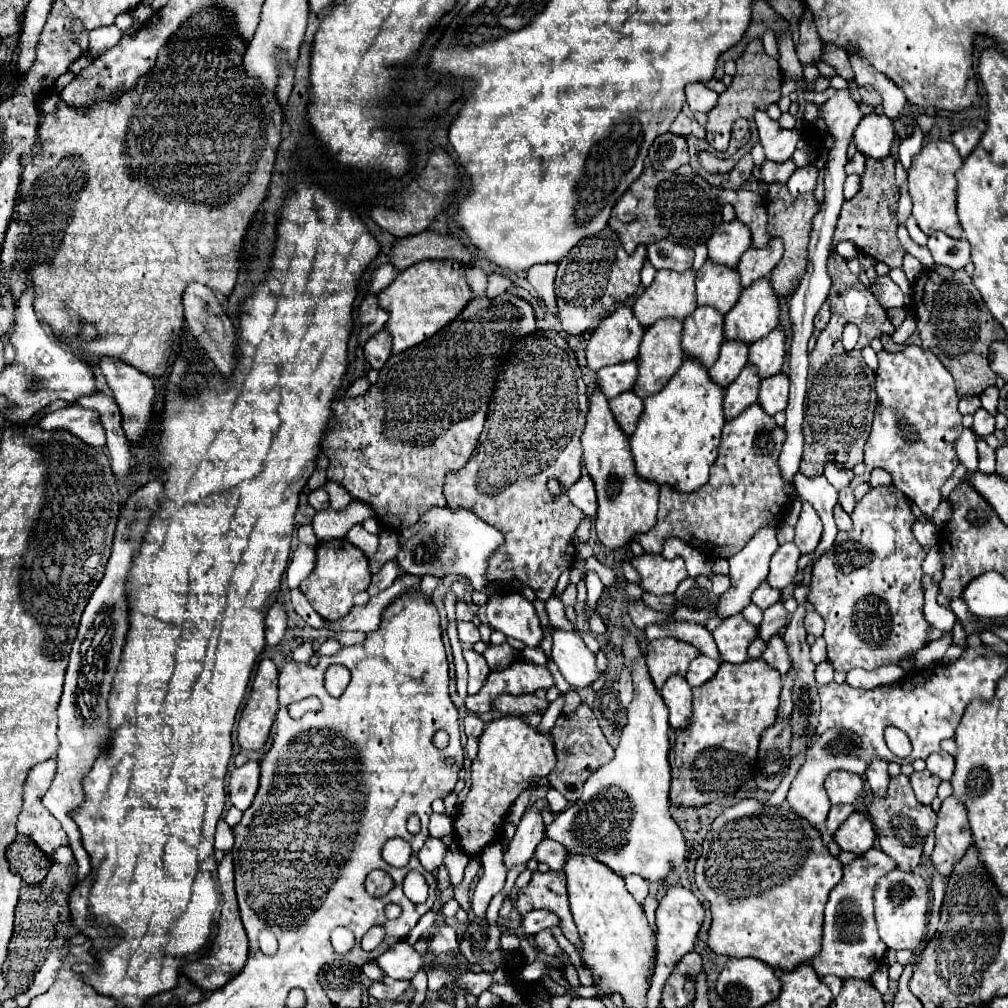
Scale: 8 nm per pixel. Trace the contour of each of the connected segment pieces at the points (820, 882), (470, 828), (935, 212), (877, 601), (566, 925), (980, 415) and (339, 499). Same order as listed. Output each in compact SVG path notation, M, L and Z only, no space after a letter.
M743 799L713 821L703 841L703 853L695 865L695 885L707 899L713 917L707 945L717 955L737 959L753 957L781 971L793 971L797 965L809 963L821 951L823 907L829 891L841 877L841 861L829 855L819 831L805 819L789 809Z
M501 717L501 719L493 719L483 735L479 737L479 753L471 765L471 787L467 797L459 803L459 813L453 819L453 829L455 829L455 841L459 845L459 849L467 855L481 855L483 849L487 845L491 845L497 837L501 837L503 833L503 825L505 825L505 817L513 805L513 801L527 789L527 783L531 777L547 777L547 773L551 773L551 769L555 767L555 749L553 749L553 741L551 735L539 735L535 727L527 725L521 717Z
M929 141L921 149L921 153L913 157L913 165L909 169L909 193L913 199L913 217L925 235L931 235L933 231L943 231L953 239L963 237L963 229L959 225L955 209L957 203L955 171L961 165L963 159L957 153L957 147L949 141Z
M889 485L889 487L873 487L857 505L855 505L855 511L851 513L851 519L853 519L853 529L849 533L845 531L839 531L837 533L837 539L833 543L833 549L829 549L829 553L825 553L825 557L819 557L815 567L813 567L813 577L811 577L811 593L809 593L809 603L815 605L815 611L823 617L825 621L825 641L827 641L827 661L833 665L835 671L851 671L855 667L861 667L861 669L877 669L881 665L889 665L889 663L899 663L899 659L903 655L913 655L917 653L925 643L927 643L927 633L931 629L931 625L925 621L923 617L923 591L921 591L921 577L923 577L923 569L921 569L921 563L925 559L925 549L917 543L917 539L913 537L911 533L911 525L915 521L915 515L911 513L911 507L905 499L905 495L895 487L895 485Z
M535 871L529 885L519 889L517 895L517 911L529 913L531 909L551 909L561 919L563 935L579 949L581 939L575 927L575 921L569 913L569 899L565 889L565 873L563 871Z
M979 409L979 411L975 413L973 431L975 431L979 437L985 437L985 435L995 433L995 417L989 415L985 409Z
M327 483L325 485L325 491L329 493L329 497L331 497L331 509L345 509L351 501L353 501L353 497L349 497L349 493L341 487L341 485L337 485L337 483Z

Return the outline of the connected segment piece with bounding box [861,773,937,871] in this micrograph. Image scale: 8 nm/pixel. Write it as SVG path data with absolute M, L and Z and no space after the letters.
M899 773L897 777L891 777L889 789L885 797L873 797L873 793L865 793L861 801L863 809L869 813L875 833L879 835L879 847L883 853L887 853L901 871L913 871L921 863L923 855L923 843L929 835L929 831L935 829L937 813L929 805L921 805L913 797L913 789L909 783L909 777Z

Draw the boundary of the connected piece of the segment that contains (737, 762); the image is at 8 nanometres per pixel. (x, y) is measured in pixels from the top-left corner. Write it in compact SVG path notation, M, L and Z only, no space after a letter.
M761 657L747 659L745 663L731 665L721 663L719 671L701 687L693 689L693 717L689 727L673 731L675 741L669 751L671 759L671 801L683 807L701 807L725 795L737 793L737 785L741 787L753 777L755 757L761 733L775 723L779 693L781 693L781 675L769 667Z

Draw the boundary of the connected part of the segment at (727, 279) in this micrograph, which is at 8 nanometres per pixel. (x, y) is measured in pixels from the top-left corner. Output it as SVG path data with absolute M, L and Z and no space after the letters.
M705 261L701 271L697 273L697 305L707 305L717 309L719 313L727 313L733 309L741 295L741 283L735 269L727 269L723 265L715 265Z

